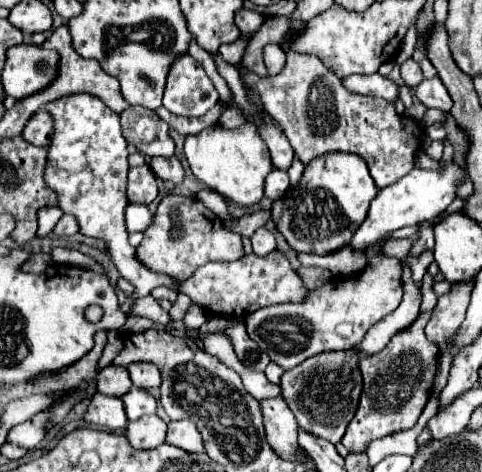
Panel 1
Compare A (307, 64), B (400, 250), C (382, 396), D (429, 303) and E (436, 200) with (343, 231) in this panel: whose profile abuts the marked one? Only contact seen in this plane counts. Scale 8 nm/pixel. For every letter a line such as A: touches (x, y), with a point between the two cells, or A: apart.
A: touches (353, 154)
B: apart
C: apart
D: apart
E: touches (365, 218)

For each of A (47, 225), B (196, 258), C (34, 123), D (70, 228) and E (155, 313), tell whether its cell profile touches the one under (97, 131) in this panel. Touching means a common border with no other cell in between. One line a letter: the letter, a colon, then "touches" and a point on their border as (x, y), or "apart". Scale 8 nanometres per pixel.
A: touches (61, 209)
B: touches (149, 268)
C: touches (52, 125)
D: touches (74, 219)
E: touches (135, 301)

